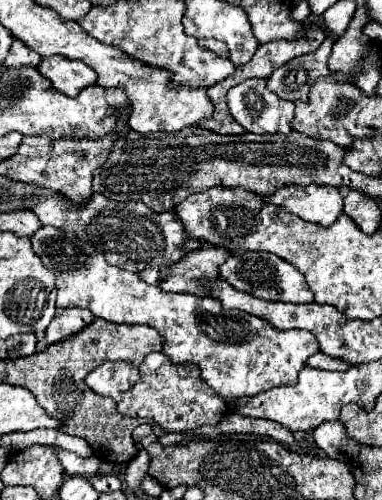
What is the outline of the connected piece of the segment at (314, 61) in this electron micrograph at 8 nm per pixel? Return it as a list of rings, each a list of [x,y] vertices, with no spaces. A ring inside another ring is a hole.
[[[327,36],[317,52],[303,54],[295,60],[283,64],[281,68],[277,68],[273,72],[273,76],[267,82],[267,88],[283,100],[307,102],[309,90],[315,84],[315,80],[331,74],[331,70],[327,68],[327,58],[331,54],[331,46],[333,46],[333,38]]]

